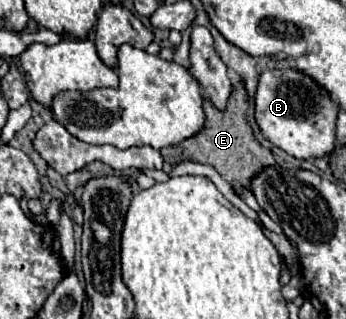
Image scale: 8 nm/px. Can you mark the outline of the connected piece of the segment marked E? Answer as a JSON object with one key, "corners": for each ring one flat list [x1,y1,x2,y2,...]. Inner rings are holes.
{"corners":[[238,81,232,87,226,109,222,109,222,111,216,109,208,99,204,99,206,123,204,123,202,131,198,131,198,135,192,135,190,139,184,139,182,143,176,143,174,147,162,147,160,153,162,153,164,161,176,163,176,161,182,161,182,159,190,159,190,161,198,161,198,163,212,163,218,169,218,173,234,185,234,189,248,187,250,179,256,173,260,173,262,167,274,163,274,157,272,157,270,149,262,147,256,141,256,137,252,133,252,127,248,125,246,111,248,111,248,95,246,95,246,89,244,89,242,81]]}

